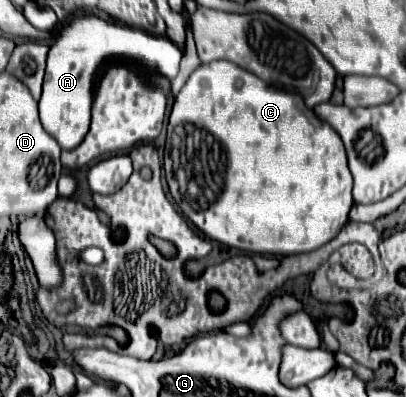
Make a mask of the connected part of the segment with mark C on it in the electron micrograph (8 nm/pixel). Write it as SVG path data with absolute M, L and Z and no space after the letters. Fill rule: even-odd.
M214 61L214 63L202 63L196 71L192 71L192 75L188 77L186 85L180 89L180 93L176 95L174 99L174 107L172 107L172 113L170 113L170 123L167 125L167 138L165 145L165 152L163 157L163 169L165 177L168 183L169 193L173 200L178 204L178 207L182 209L182 213L210 239L226 245L226 247L236 247L236 249L242 249L242 251L248 251L248 253L262 253L262 255L292 255L292 253L308 253L308 251L266 251L266 249L320 249L322 245L326 245L332 237L334 237L334 231L340 231L346 223L348 223L348 213L350 213L350 207L352 207L352 175L348 171L348 161L346 161L346 151L344 151L344 143L340 139L340 135L322 119L316 117L316 113L312 109L308 109L302 101L302 97L294 91L284 91L284 89L274 89L270 87L268 83L264 83L260 77L254 77L254 73L230 63L230 61ZM186 123L192 123L200 129L208 129L216 141L221 145L221 149L228 155L228 163L226 163L226 169L223 174L224 189L220 193L220 197L214 201L214 205L210 205L208 209L202 209L200 211L194 211L190 209L188 203L182 201L182 195L179 191L179 184L173 178L173 161L170 156L170 150L172 149L172 133L175 130L176 125L186 125Z

